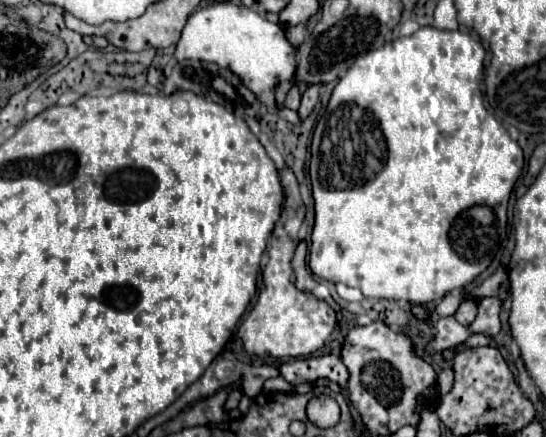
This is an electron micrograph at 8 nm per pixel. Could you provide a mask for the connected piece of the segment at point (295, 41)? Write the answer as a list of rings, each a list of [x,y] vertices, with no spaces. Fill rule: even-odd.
[[[305,26],[289,28],[289,30],[287,30],[287,38],[289,38],[289,44],[291,44],[293,48],[299,48],[299,44],[303,44],[303,40],[305,40]]]

